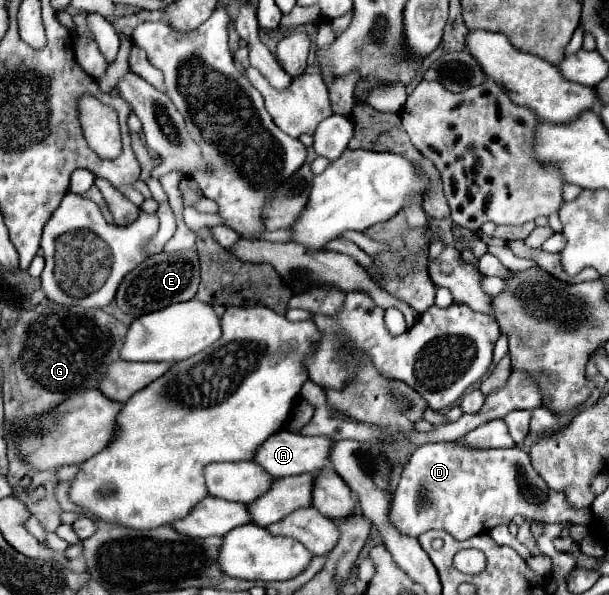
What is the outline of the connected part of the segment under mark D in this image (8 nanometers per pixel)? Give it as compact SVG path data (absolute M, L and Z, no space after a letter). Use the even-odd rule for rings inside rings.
M437 442L419 446L401 472L399 486L393 494L389 520L407 536L419 536L427 530L445 530L457 540L489 532L497 524L509 524L515 514L529 520L593 522L591 508L569 508L561 492L553 492L533 470L529 454L521 448L499 448L473 452L453 442Z

